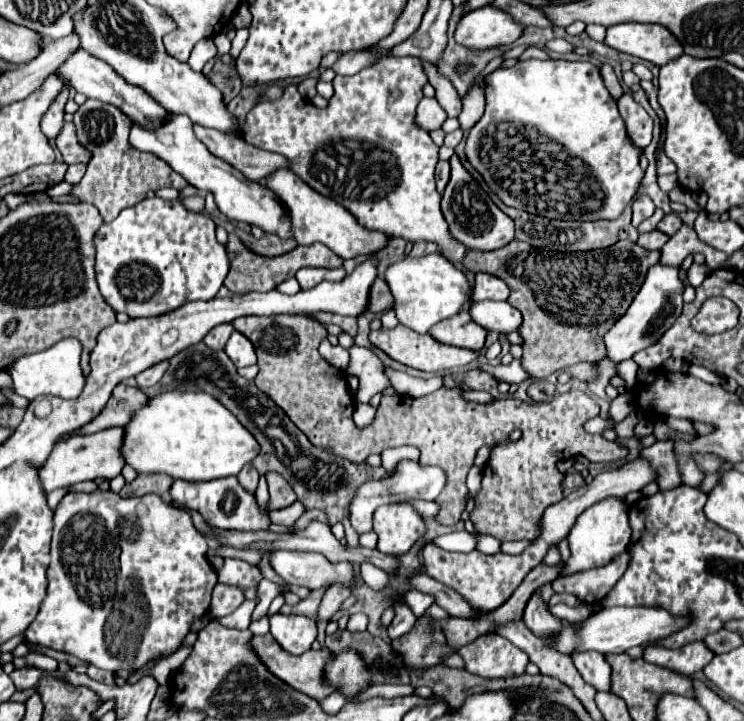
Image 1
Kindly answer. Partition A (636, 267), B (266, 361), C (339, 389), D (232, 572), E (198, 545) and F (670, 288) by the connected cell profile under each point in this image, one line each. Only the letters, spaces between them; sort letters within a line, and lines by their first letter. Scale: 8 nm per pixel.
A
B C
D
E
F

